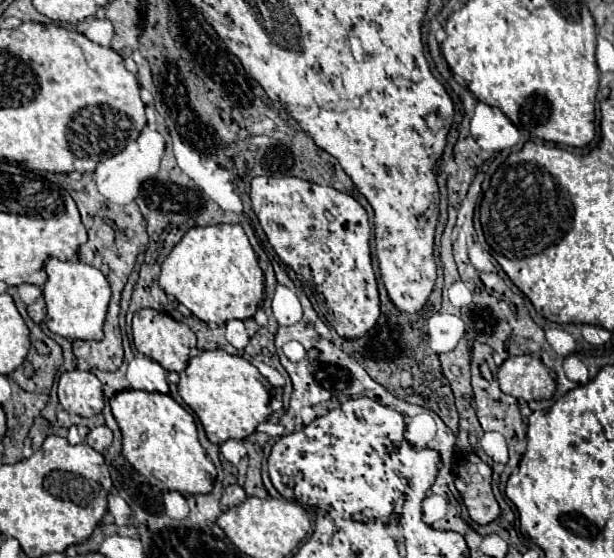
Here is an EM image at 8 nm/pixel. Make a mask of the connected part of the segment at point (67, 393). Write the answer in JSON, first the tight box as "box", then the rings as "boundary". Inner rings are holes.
{"box":[59,369,103,417],"boundary":[[[75,369],[59,377],[59,403],[67,413],[91,417],[103,409],[103,389],[91,371]]]}

